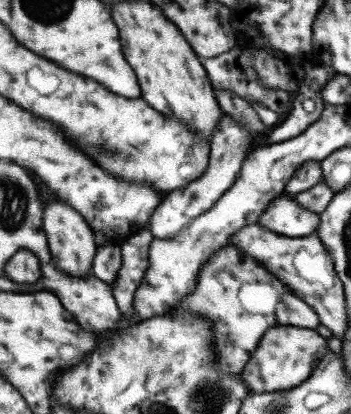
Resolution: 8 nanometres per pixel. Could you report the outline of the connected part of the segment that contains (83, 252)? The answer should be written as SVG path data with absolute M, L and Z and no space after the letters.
M60 198L47 202L44 228L50 241L50 249L54 255L55 264L69 275L87 277L94 270L94 260L98 254L98 244L95 243L94 228L87 223L83 213L77 211L69 203Z

